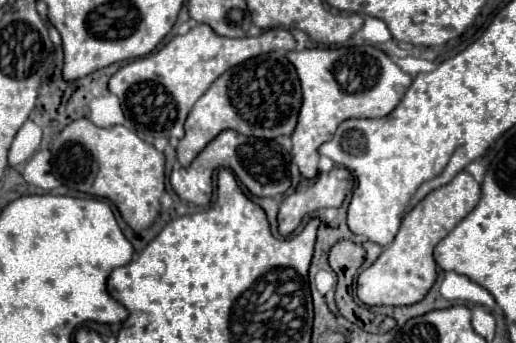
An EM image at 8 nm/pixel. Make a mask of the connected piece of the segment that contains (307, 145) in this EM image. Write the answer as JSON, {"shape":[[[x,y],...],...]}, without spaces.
{"shape":[[[372,45],[288,51],[286,57],[292,61],[302,85],[302,109],[292,133],[292,157],[306,179],[318,175],[318,147],[332,139],[342,121],[352,117],[386,117],[412,83],[408,73]]]}

